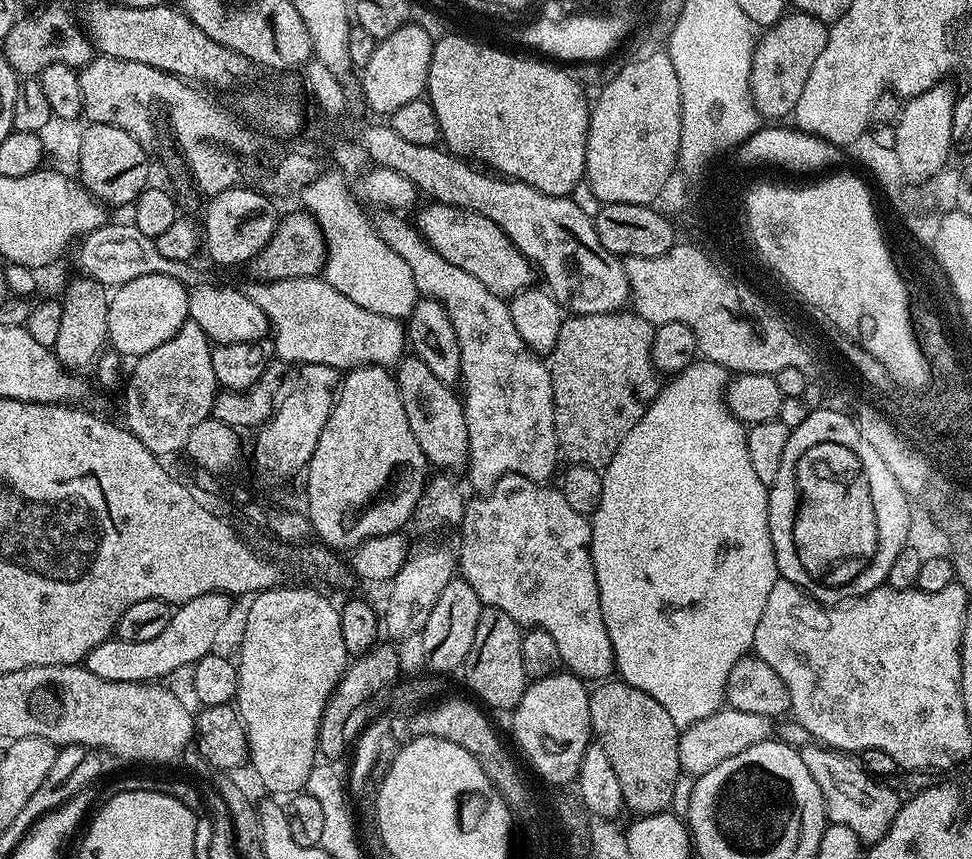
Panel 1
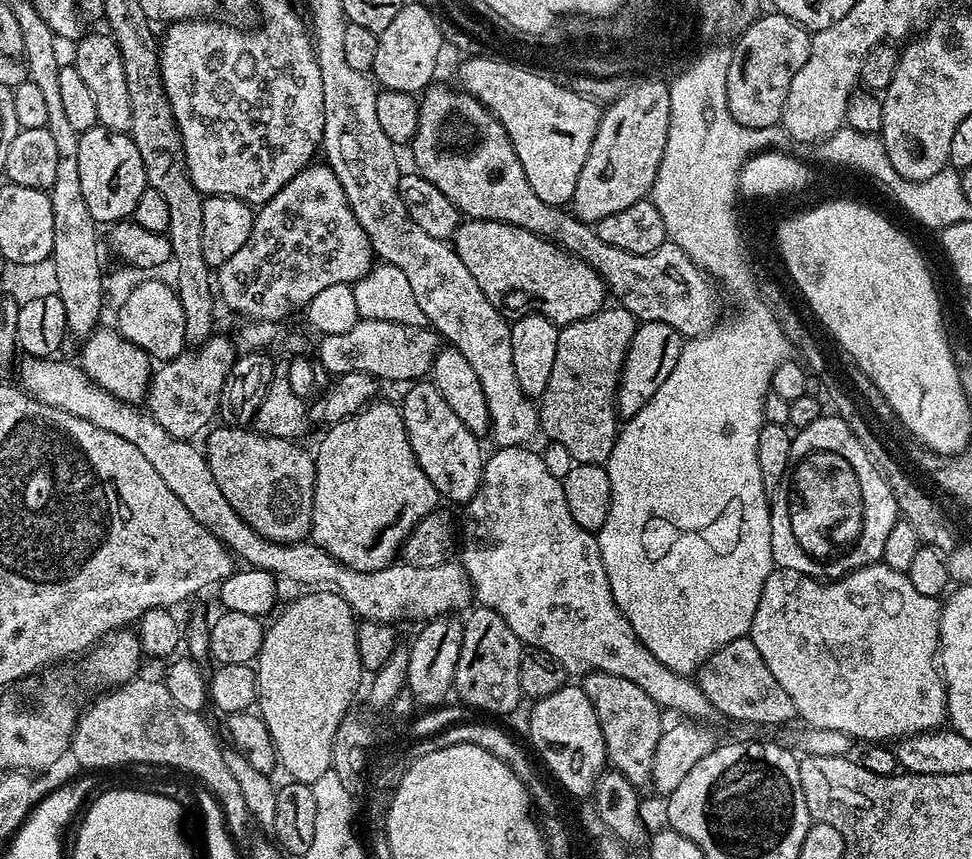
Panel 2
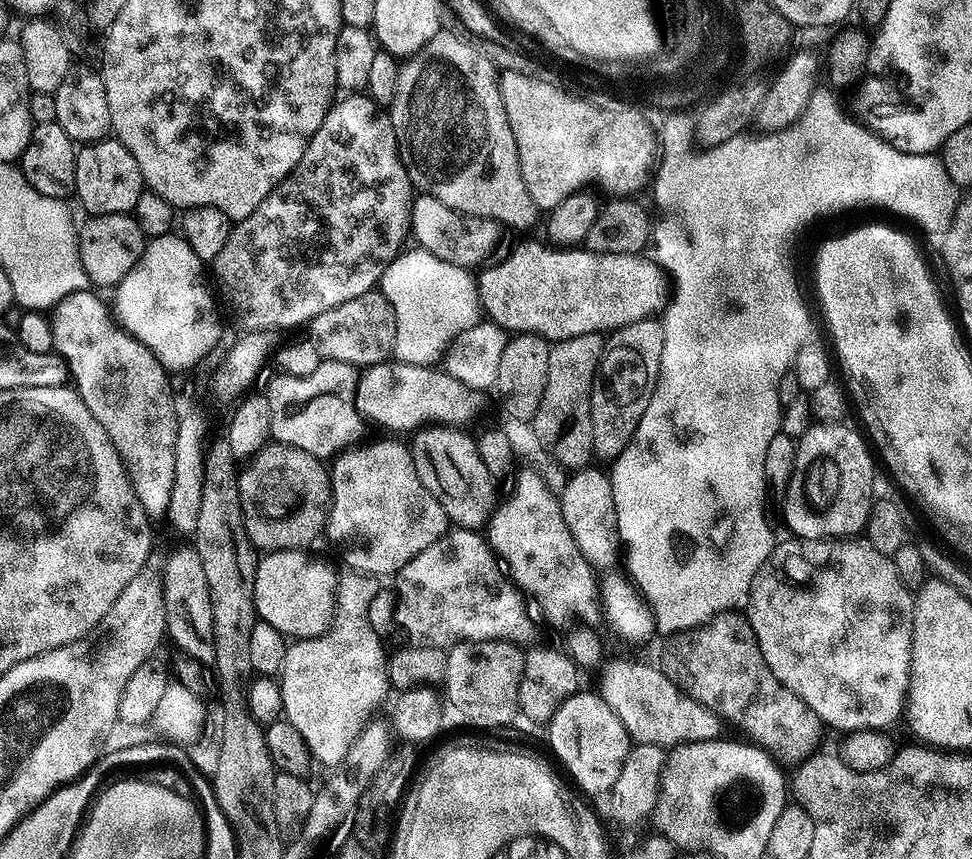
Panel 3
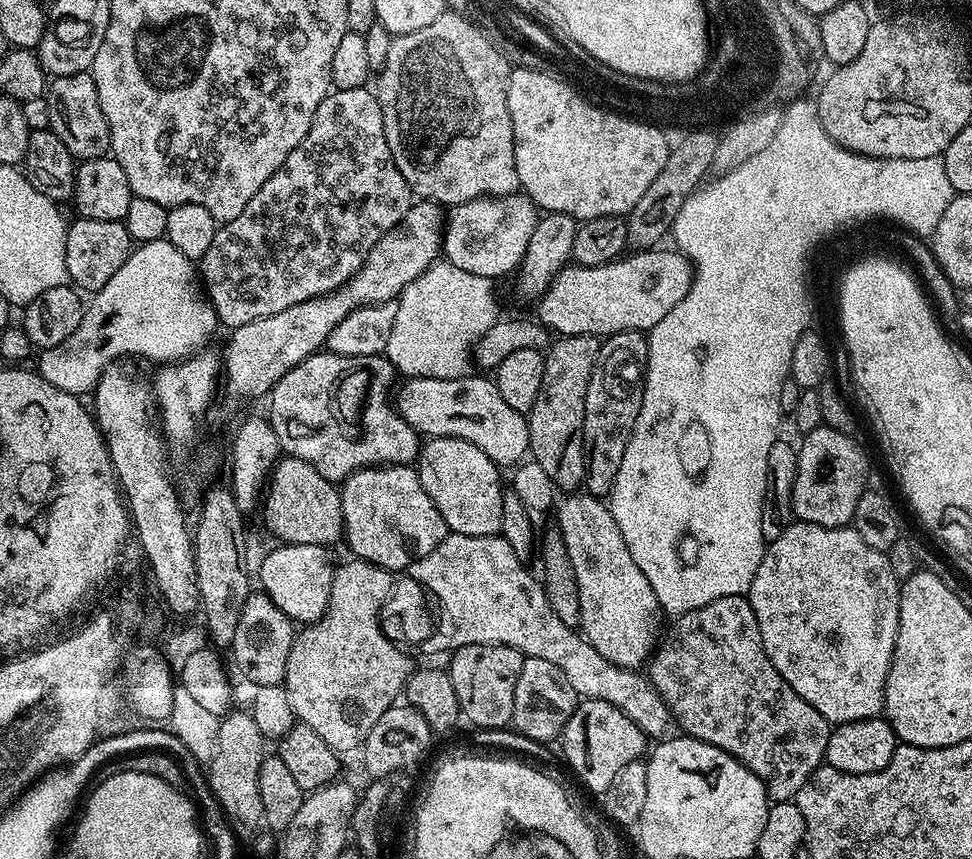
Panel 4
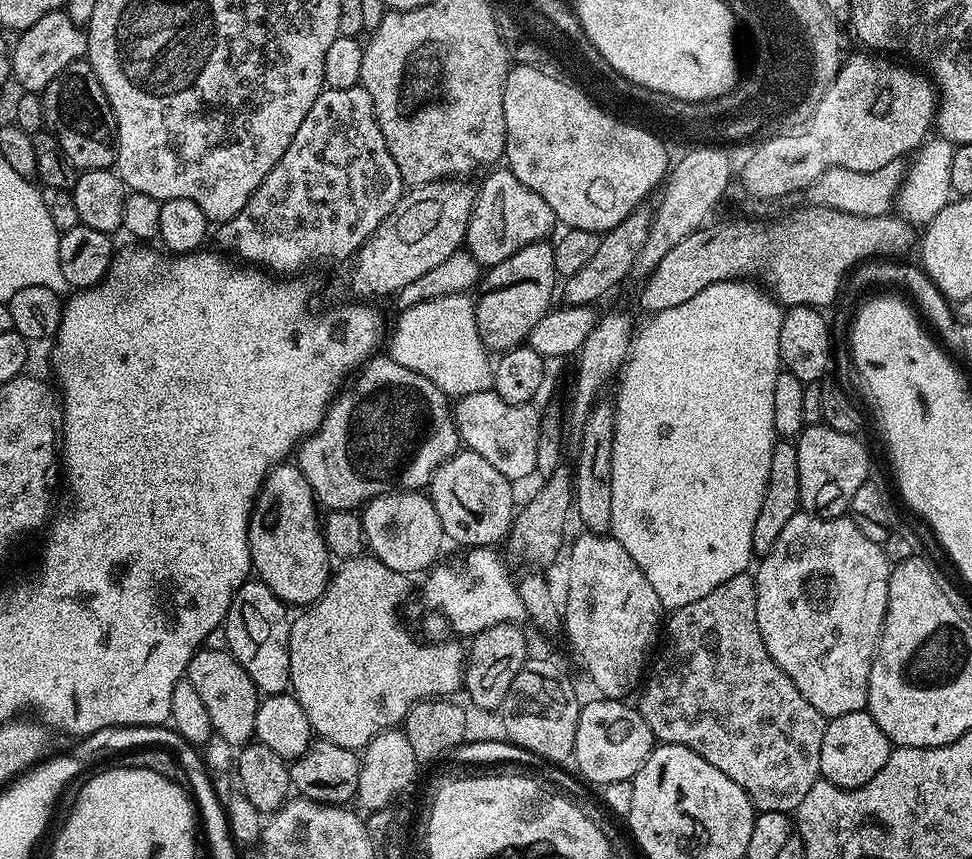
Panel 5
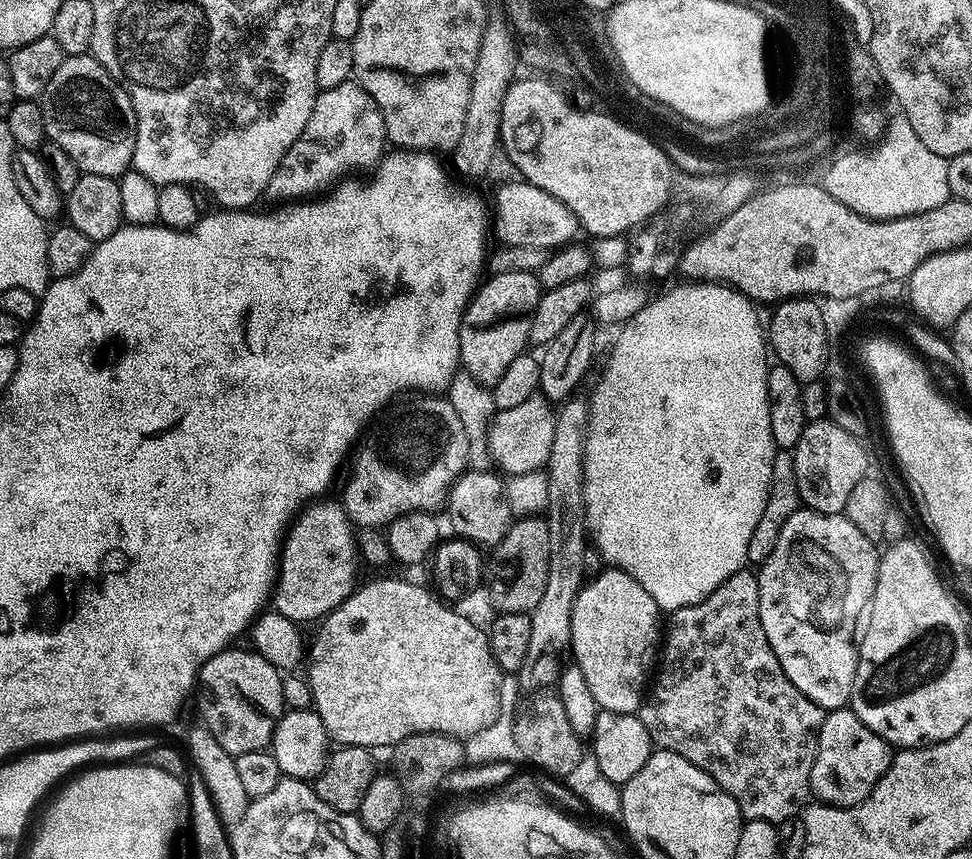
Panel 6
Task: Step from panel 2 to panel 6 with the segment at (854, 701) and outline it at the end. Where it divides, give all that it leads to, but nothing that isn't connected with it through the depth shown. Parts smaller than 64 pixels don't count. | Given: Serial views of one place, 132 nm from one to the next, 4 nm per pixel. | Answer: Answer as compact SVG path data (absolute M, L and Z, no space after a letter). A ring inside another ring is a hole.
M802 506L790 514L786 526L782 526L782 534L778 534L774 554L770 554L756 572L758 614L762 630L766 630L766 642L770 642L770 650L774 650L786 678L790 678L790 682L794 682L794 686L798 686L798 690L802 690L802 694L819 708L842 708L852 699L858 655L856 622L871 605L876 589L881 558L876 548L874 541L866 538L866 534L862 534L847 516L827 516Z

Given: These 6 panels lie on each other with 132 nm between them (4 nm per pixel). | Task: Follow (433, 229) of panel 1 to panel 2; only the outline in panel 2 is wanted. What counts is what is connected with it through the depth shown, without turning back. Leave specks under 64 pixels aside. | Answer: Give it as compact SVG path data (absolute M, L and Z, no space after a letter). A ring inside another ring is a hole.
M468 218L456 230L454 247L458 258L462 258L462 266L482 286L482 294L505 313L520 314L533 308L557 326L563 326L605 307L606 281L591 264L585 264L553 241L525 228L497 220Z

